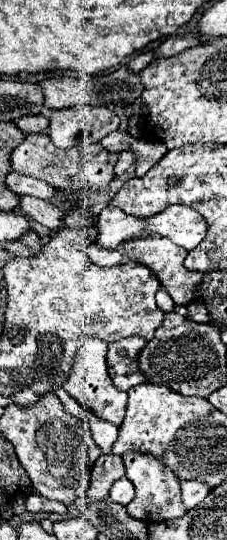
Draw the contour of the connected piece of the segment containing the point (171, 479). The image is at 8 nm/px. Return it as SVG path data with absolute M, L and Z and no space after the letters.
M135 452L123 454L123 462L127 468L127 478L135 486L135 498L127 504L129 516L145 524L153 524L153 522L175 520L185 514L179 498L179 480L175 478L175 474L171 474L171 470L167 470L167 466L163 466L161 462L155 462L153 458L147 458L145 454L135 454Z

